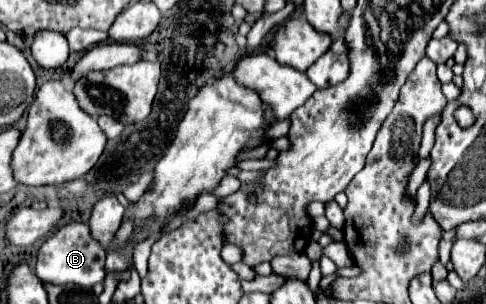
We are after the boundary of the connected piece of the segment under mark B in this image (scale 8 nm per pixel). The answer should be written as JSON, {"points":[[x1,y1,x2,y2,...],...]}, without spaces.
{"points":[[70,220,68,224,56,228,40,246,36,260,36,274,42,282,50,284,76,284,84,288,92,288,94,284,104,280,104,260,106,250,92,240,90,228,84,222]]}

